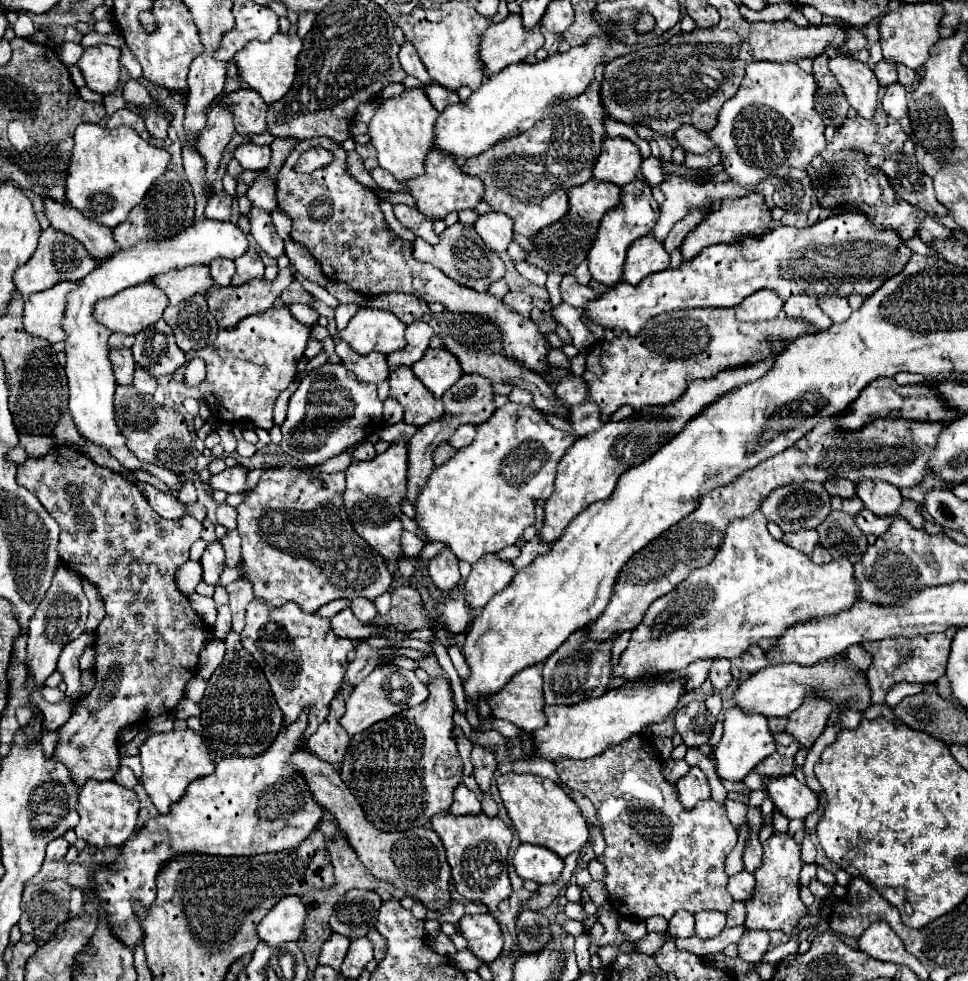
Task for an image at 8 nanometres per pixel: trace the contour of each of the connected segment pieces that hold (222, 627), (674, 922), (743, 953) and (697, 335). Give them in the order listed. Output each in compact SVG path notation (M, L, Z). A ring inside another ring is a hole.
M227 604L217 608L217 622L215 622L215 634L219 640L225 640L227 632L231 628L231 610Z
M681 910L669 920L669 932L675 938L689 938L693 936L693 914Z
M747 930L739 940L739 958L745 962L761 962L769 948L769 934L765 930Z
M695 308L681 312L667 312L665 316L657 316L657 320L649 320L649 324L641 330L641 336L617 336L611 342L597 342L587 356L585 366L585 382L589 390L589 398L601 404L603 422L621 406L631 404L635 410L643 406L667 406L677 402L695 380L711 380L723 370L741 368L745 364L757 364L771 354L773 340L793 342L803 334L817 332L817 328L807 320L789 318L785 314L767 320L767 322L741 322L735 318L735 308Z

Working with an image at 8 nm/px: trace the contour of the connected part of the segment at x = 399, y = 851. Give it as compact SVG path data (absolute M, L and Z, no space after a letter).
M297 750L297 754L293 754L291 764L299 772L305 772L305 780L309 780L309 788L313 788L317 802L325 804L325 808L335 816L341 832L345 834L347 842L353 846L353 850L357 852L361 864L367 868L369 874L417 898L425 908L433 910L435 914L449 912L453 902L449 896L453 886L451 868L445 860L445 848L431 828L411 828L407 832L379 830L365 818L355 796L349 792L339 772L329 762L317 758L307 750Z

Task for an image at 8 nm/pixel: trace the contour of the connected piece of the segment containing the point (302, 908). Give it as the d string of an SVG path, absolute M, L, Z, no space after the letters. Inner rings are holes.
M285 896L279 900L273 910L257 926L257 934L269 946L277 946L289 940L299 940L305 932L307 906L301 902L301 896Z

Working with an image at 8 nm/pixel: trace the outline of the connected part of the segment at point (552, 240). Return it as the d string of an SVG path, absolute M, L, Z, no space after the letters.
M589 180L587 184L581 184L577 188L569 190L569 216L565 220L559 220L553 228L545 228L541 236L537 236L533 252L529 252L529 264L535 264L543 268L545 272L559 272L559 274L571 274L573 268L585 260L601 218L605 212L615 208L621 202L621 188L611 182L601 182L601 180Z

